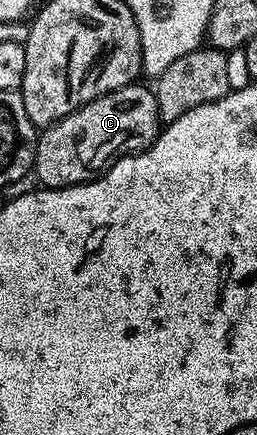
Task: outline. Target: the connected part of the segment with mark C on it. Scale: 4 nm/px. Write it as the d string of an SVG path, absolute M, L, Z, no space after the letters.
M133 82L125 88L102 94L55 124L47 125L39 133L32 167L37 181L46 188L84 184L95 180L113 160L143 152L161 131L155 91L151 87L143 88L140 82Z

